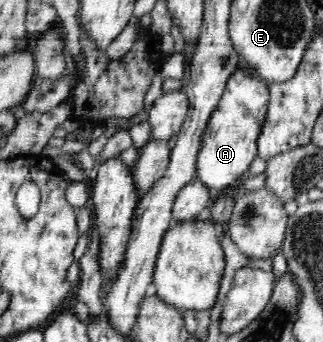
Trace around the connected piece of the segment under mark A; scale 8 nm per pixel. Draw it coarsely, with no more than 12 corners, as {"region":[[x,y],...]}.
{"region":[[232,72],[203,129],[195,179],[226,190],[258,156],[269,86]]}

